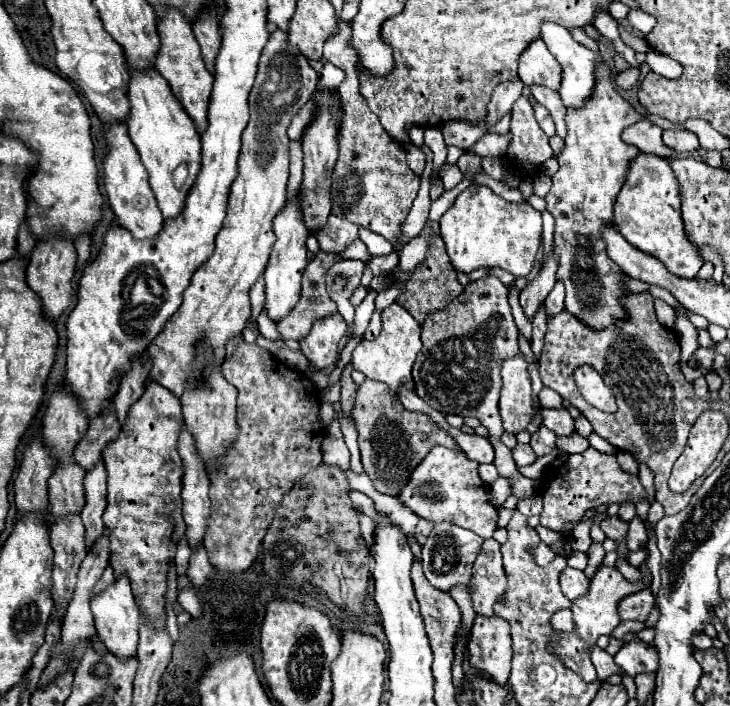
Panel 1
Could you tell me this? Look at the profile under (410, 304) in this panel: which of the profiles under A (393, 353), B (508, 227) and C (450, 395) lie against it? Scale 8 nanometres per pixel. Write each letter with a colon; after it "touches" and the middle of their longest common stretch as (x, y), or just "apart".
A: touches (408, 311)
B: touches (447, 253)
C: touches (443, 308)

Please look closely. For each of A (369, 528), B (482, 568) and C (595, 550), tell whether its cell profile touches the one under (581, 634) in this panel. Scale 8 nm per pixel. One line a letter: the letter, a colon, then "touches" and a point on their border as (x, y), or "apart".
A: apart
B: apart
C: touches (595, 571)

